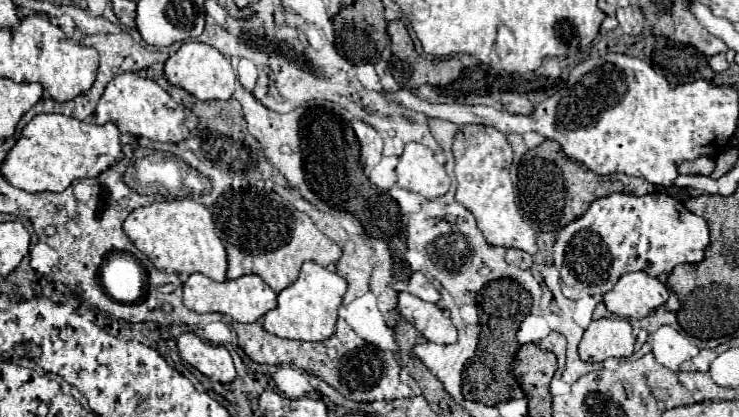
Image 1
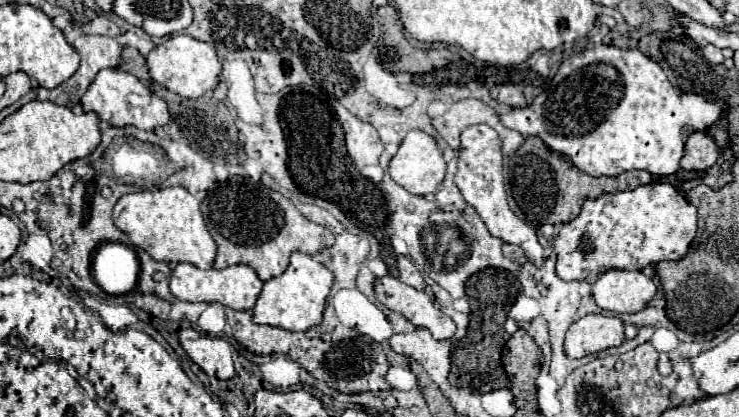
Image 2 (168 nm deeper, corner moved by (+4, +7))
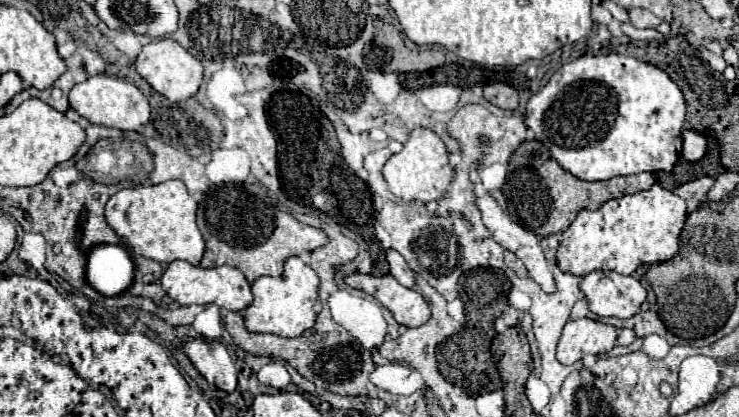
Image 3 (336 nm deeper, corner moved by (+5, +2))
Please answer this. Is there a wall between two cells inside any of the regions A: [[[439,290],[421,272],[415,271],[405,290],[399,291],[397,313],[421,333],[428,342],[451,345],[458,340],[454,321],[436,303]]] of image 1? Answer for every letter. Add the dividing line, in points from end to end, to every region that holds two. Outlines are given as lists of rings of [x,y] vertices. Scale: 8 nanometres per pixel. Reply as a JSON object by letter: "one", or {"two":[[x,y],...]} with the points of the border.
{"A":{"two":[[404,290],[417,296],[430,303]]}}

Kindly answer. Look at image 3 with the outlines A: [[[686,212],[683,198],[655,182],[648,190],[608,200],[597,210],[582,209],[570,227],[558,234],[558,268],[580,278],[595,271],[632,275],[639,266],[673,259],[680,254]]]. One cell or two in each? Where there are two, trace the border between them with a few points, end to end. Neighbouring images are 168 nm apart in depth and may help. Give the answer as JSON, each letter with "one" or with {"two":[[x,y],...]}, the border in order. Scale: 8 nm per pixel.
{"A":"one"}

